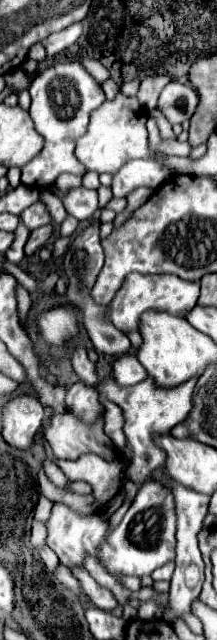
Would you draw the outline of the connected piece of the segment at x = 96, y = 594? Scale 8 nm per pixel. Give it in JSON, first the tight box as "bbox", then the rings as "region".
{"bbox":[74,569,118,611],"region":[[[80,569],[80,573],[74,573],[74,577],[78,577],[78,581],[82,583],[82,589],[86,591],[86,595],[90,597],[90,601],[98,609],[102,609],[102,611],[114,611],[118,607],[118,601],[114,599],[112,591],[106,589],[106,587],[100,587],[96,583],[96,579],[86,569]]]}

